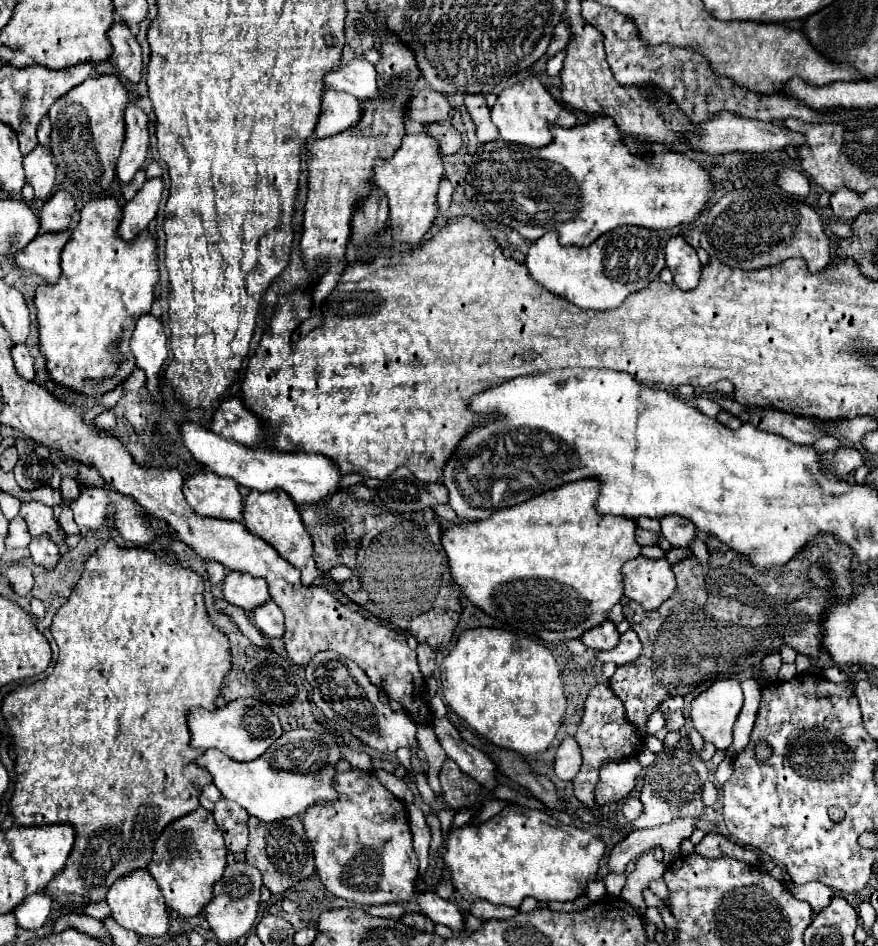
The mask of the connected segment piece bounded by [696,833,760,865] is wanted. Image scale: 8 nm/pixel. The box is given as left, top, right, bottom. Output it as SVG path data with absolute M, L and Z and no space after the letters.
M708 833L704 835L704 839L696 845L696 853L702 857L734 857L752 865L760 863L758 853L734 843L732 839L718 835L718 833Z

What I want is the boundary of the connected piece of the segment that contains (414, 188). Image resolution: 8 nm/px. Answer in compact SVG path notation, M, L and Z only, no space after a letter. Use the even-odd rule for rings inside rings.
M426 131L406 133L400 149L392 159L376 159L374 165L374 183L380 191L386 193L390 201L390 229L396 245L406 243L408 247L420 245L426 231L430 229L434 217L438 215L438 187L444 177L440 143L432 139Z

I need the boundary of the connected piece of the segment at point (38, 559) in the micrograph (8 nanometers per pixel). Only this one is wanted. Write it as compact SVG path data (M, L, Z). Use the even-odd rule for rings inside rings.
M36 537L30 541L28 545L30 553L32 553L32 561L44 569L54 569L60 561L60 553L58 547L48 539L48 537Z

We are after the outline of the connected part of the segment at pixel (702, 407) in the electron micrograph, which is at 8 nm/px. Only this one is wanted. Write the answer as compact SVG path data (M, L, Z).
M699 398L695 401L694 406L709 417L716 417L721 410L720 406L710 398Z

